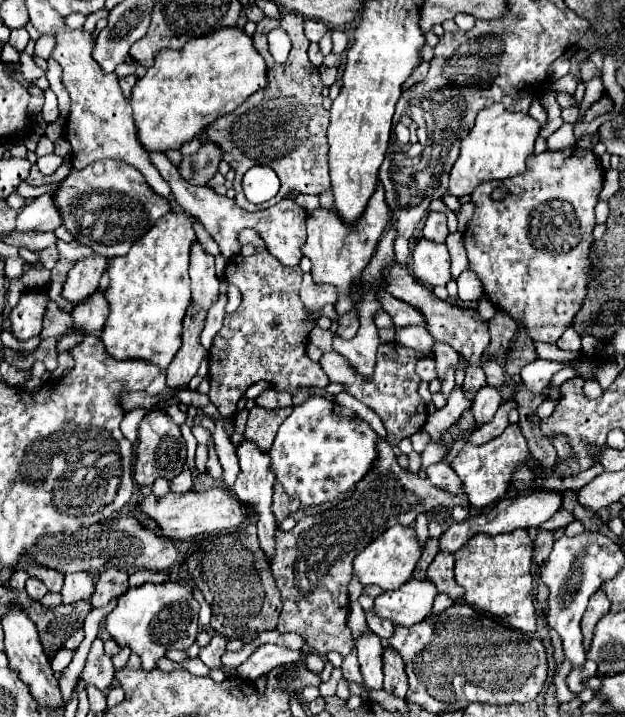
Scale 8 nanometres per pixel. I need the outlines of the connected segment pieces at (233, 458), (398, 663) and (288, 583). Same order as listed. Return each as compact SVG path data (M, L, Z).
M219 421L216 422L215 431L212 433L216 453L224 470L223 482L228 489L232 489L240 471L235 446L230 442L229 435Z
M392 649L384 651L384 691L404 699L408 691L408 679L404 673L402 657L398 657Z
M378 441L378 455L380 459L374 469L356 485L348 499L322 513L302 517L288 533L276 531L272 575L282 593L282 613L276 629L280 633L300 633L306 645L320 655L328 651L348 655L354 648L352 631L346 625L350 607L348 581L352 577L354 555L358 555L362 547L372 543L394 523L410 525L420 513L430 513L432 509L452 511L458 505L470 509L466 495L450 495L450 491L430 485L428 479L420 479L408 469L402 469L388 441Z

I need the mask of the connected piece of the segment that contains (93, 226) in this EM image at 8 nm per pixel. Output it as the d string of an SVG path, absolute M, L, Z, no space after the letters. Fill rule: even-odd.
M120 159L96 161L84 171L72 169L56 189L54 201L64 219L64 227L80 243L92 247L96 253L106 255L108 259L126 255L132 243L150 231L150 227L162 215L172 211L170 199L156 195L142 175Z

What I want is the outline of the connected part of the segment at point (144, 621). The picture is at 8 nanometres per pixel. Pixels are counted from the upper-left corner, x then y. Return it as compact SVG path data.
M168 581L164 585L142 585L128 589L120 597L118 607L106 617L106 631L112 635L112 639L118 641L120 647L128 645L134 653L138 653L142 667L152 671L156 661L164 657L174 641L186 643L186 649L194 643L198 633L198 611L200 603L188 589L178 583Z

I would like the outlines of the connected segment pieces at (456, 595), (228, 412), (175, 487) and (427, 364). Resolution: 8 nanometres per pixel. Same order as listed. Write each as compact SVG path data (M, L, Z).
M438 553L428 567L428 579L440 593L450 595L452 599L460 599L464 595L464 587L454 581L454 553Z
M244 229L238 241L248 241L254 245L254 255L242 257L234 255L228 259L224 277L228 283L236 285L242 293L240 307L224 317L224 327L216 333L214 345L210 347L210 401L218 407L222 419L235 415L238 399L256 381L272 381L278 391L298 391L302 387L324 389L330 379L322 371L320 363L308 359L306 345L308 333L314 329L316 321L322 316L338 321L334 305L326 305L309 315L300 301L298 289L302 283L300 267L286 267L278 263L268 251L258 233Z
M184 465L184 471L174 481L170 481L170 491L172 493L188 493L188 491L192 491L192 477L190 477L190 469L186 465Z
M420 359L416 365L416 373L420 375L422 381L430 383L432 379L436 379L436 361L434 359Z

